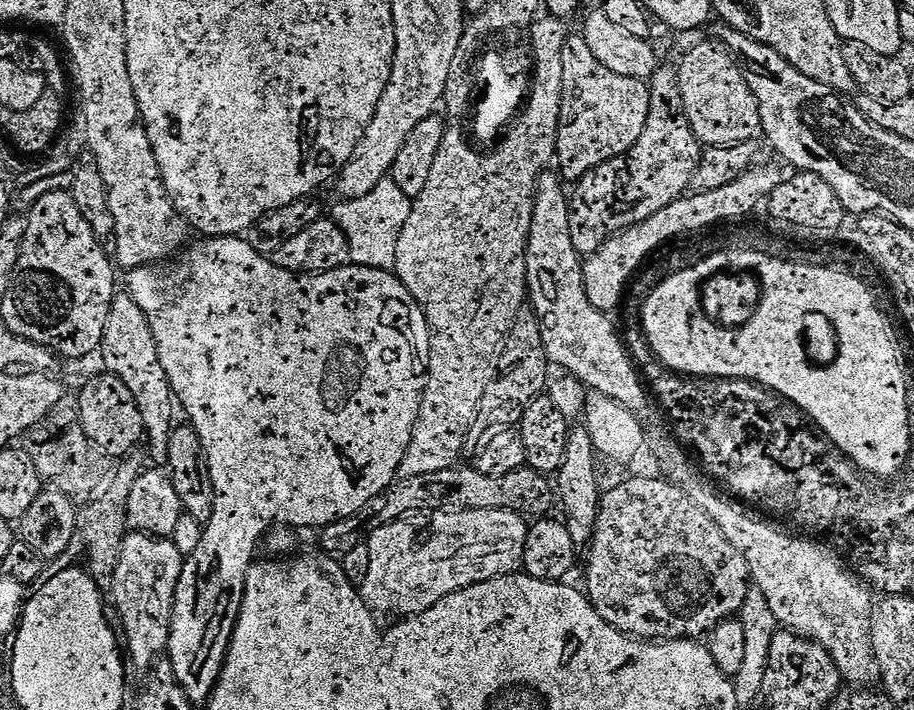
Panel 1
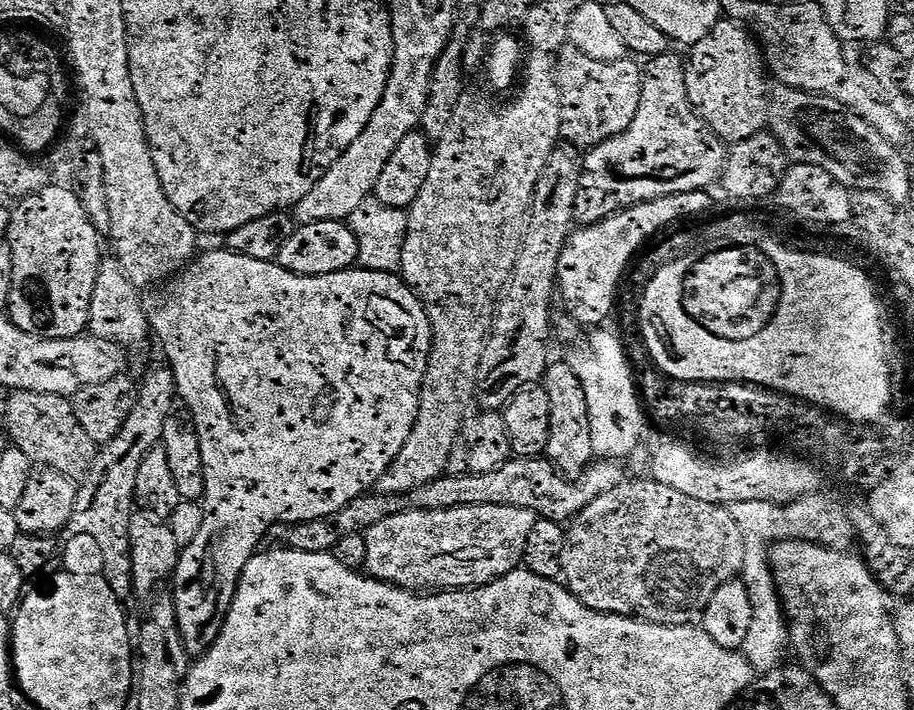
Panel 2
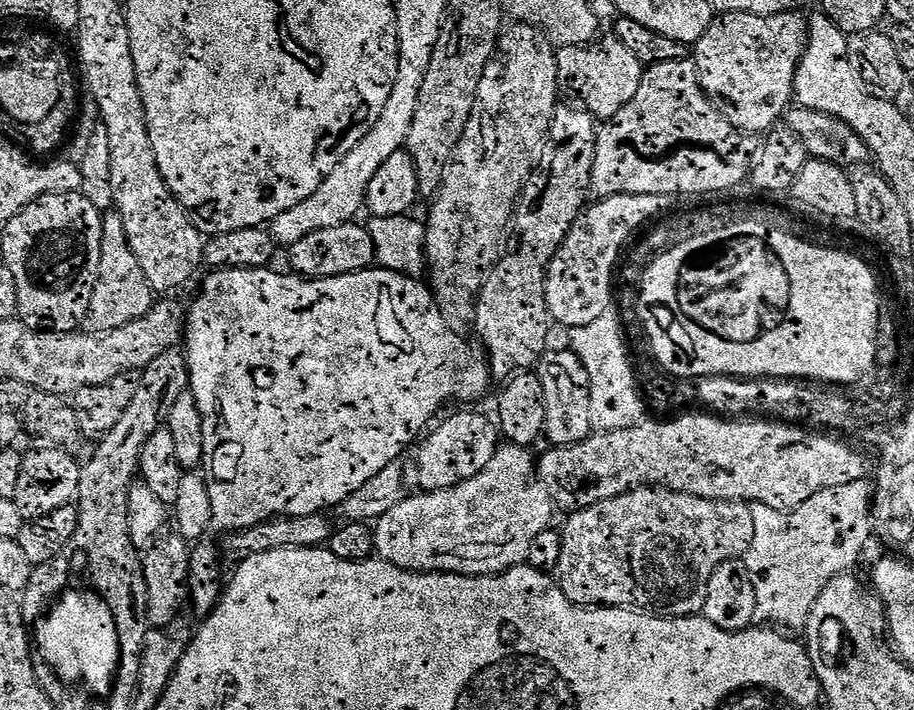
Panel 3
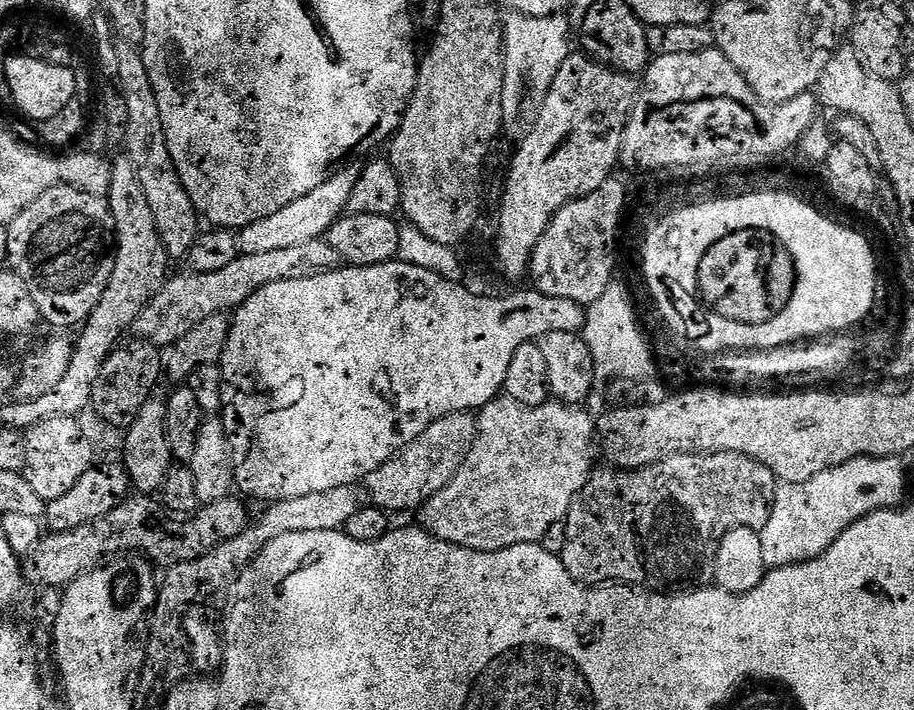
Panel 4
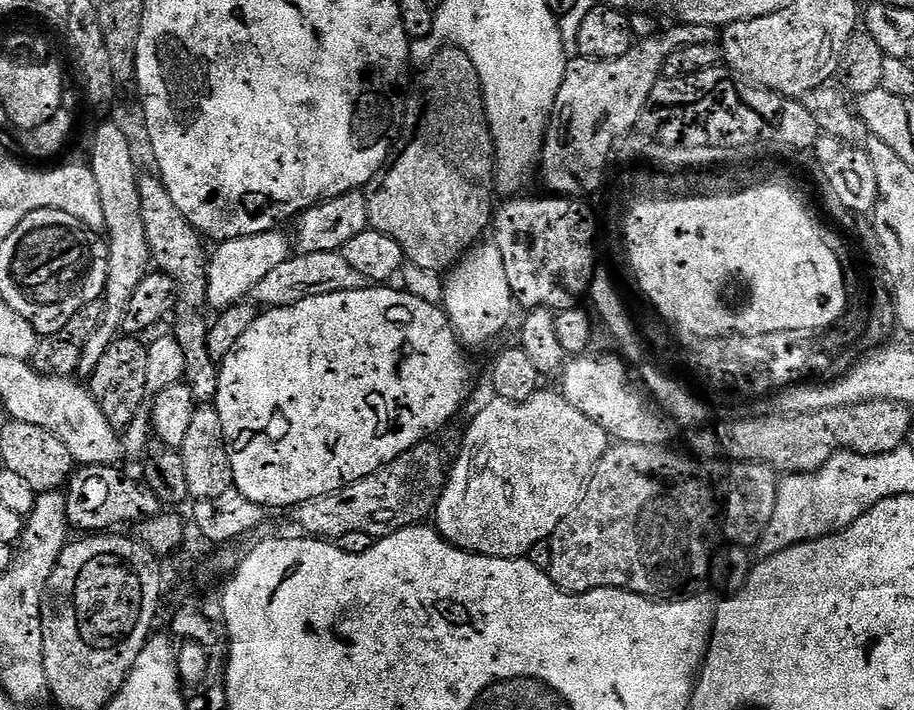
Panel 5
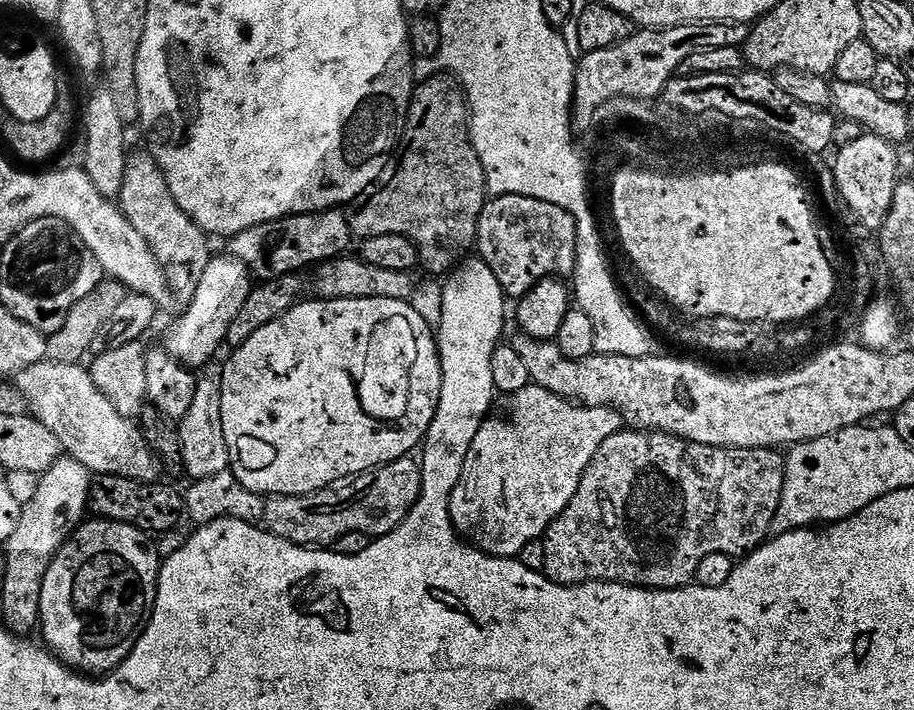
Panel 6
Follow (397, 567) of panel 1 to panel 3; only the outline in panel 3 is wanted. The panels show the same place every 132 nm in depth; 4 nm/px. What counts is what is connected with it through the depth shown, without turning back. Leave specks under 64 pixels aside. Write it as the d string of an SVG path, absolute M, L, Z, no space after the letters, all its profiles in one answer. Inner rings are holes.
M500 446L497 447L496 453L486 467L478 474L474 474L469 480L462 481L461 484L455 484L453 488L446 490L434 490L433 492L421 491L420 496L405 495L402 502L398 502L398 506L394 506L390 510L386 510L386 514L382 514L380 519L374 524L374 552L377 557L386 562L390 562L394 566L398 566L407 572L457 572L463 576L494 576L496 575L497 566L503 565L505 562L520 562L525 559L530 550L530 542L534 542L534 538L544 528L549 527L548 520L554 513L554 508L546 499L545 493L538 487L537 481L534 479L534 460L527 456L525 449L520 446Z

